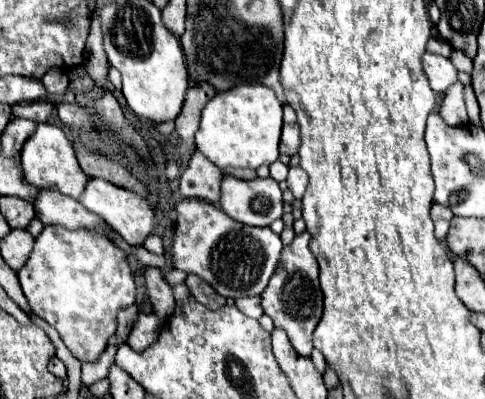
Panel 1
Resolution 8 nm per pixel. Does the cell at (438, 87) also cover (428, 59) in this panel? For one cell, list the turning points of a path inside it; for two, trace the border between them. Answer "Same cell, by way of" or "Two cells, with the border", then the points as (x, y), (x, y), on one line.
Same cell, by way of (435, 65)

